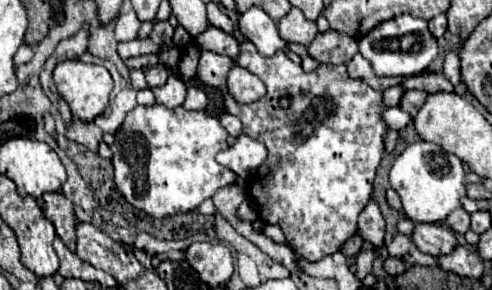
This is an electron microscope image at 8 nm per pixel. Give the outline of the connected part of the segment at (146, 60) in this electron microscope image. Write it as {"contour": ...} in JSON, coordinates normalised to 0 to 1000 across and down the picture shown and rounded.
{"contour":[[[317,186],[285,190],[280,197],[268,197],[268,203],[260,203],[260,210],[256,210],[256,224],[260,224],[264,238],[313,231],[313,224],[321,224],[321,217],[323,207]]]}

